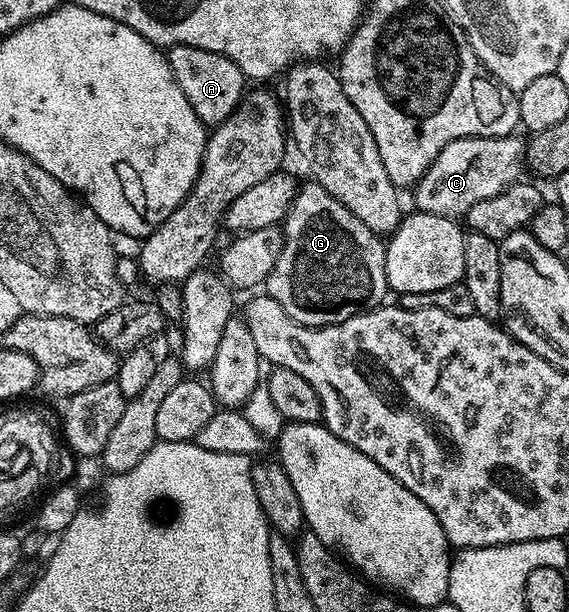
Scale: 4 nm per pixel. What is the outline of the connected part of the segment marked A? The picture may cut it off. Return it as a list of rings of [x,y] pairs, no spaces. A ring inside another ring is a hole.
[[[176,44],[167,49],[166,55],[178,86],[182,86],[182,94],[186,94],[186,102],[194,106],[194,114],[198,114],[204,125],[221,124],[236,113],[246,95],[246,77],[238,66],[234,66],[234,62],[230,62],[230,58],[226,58],[222,52],[185,44]]]

